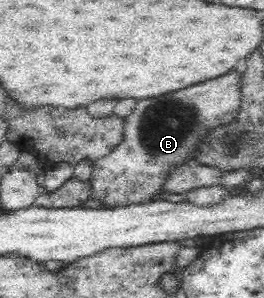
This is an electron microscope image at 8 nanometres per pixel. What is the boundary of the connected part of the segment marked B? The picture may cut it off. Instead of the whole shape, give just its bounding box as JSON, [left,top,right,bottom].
[89,72,240,208]

